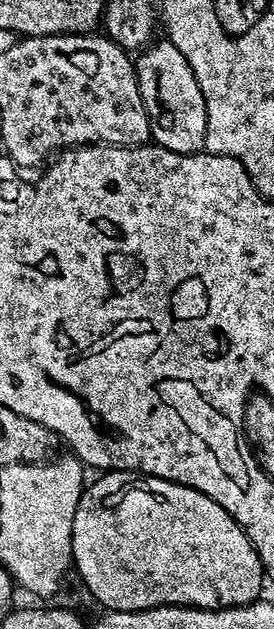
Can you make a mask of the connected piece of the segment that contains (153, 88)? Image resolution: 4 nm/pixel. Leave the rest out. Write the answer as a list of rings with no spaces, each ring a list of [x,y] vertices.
[[[158,41],[149,44],[134,61],[138,91],[152,132],[151,140],[175,153],[197,154],[204,149],[206,139],[206,99],[202,87],[198,87],[198,79],[194,79],[186,55],[182,55],[171,41]]]

